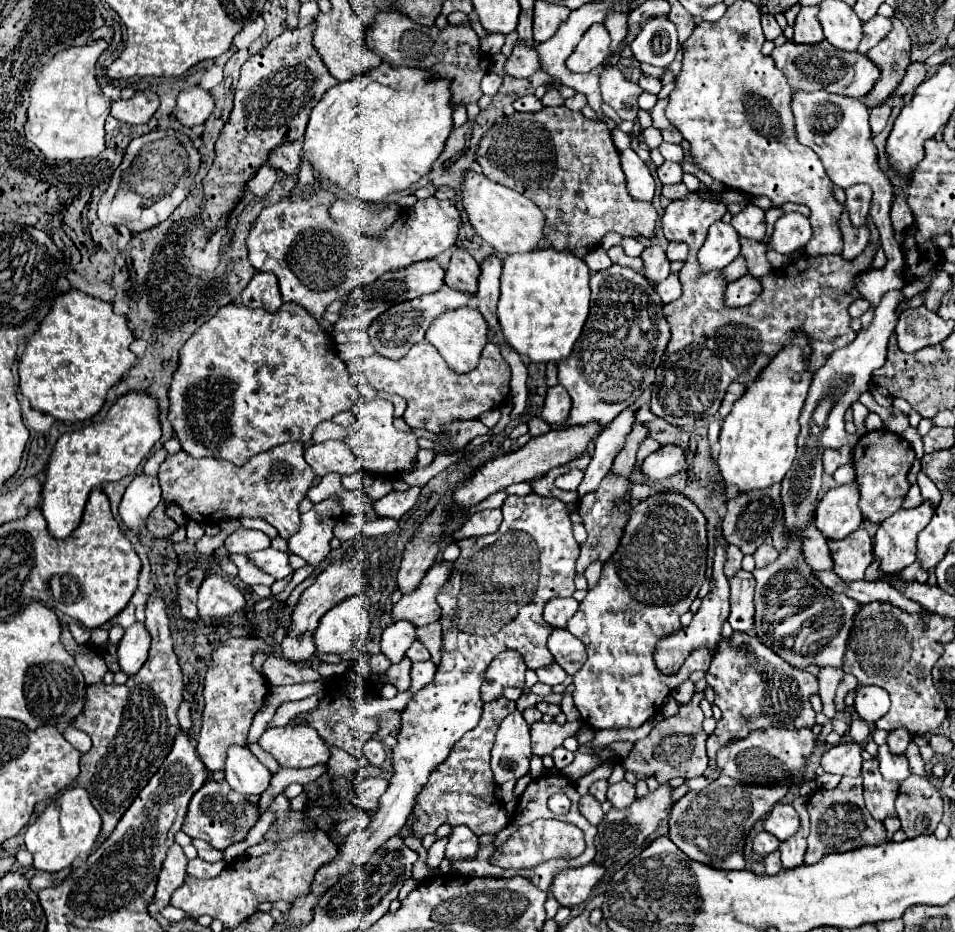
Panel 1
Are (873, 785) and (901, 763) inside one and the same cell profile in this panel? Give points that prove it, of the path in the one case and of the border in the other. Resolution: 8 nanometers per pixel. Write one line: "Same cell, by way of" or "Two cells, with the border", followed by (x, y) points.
Two cells, with the border (877, 758), (879, 760), (879, 769), (882, 773), (882, 776), (886, 780), (895, 782), (897, 785), (899, 785)

